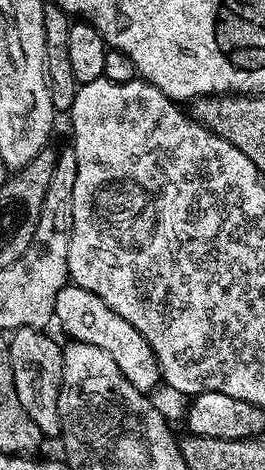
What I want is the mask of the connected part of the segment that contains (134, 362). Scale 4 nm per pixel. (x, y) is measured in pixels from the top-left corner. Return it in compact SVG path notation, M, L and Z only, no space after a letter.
M71 282L65 284L62 290L58 290L54 320L57 325L60 323L60 328L68 335L69 341L81 340L90 346L106 350L106 354L118 362L118 370L126 374L126 378L139 392L148 394L156 384L161 383L160 367L146 338L142 338L142 334L138 334L130 322L114 314L114 310L110 310L110 306L106 306L98 294L90 294L90 290L82 290Z

